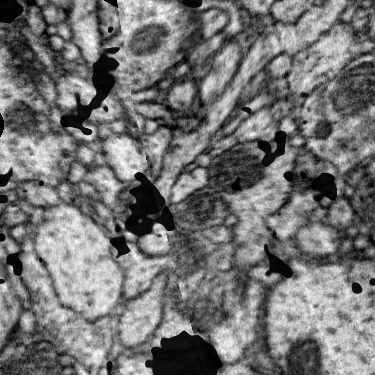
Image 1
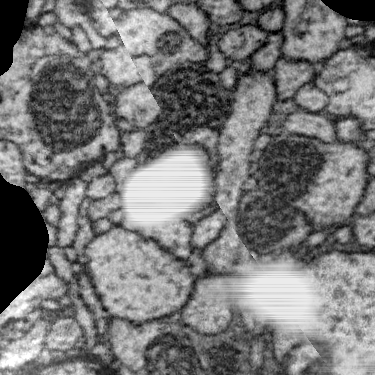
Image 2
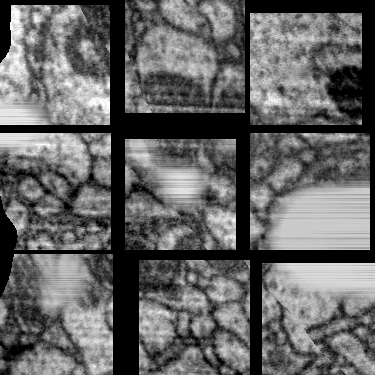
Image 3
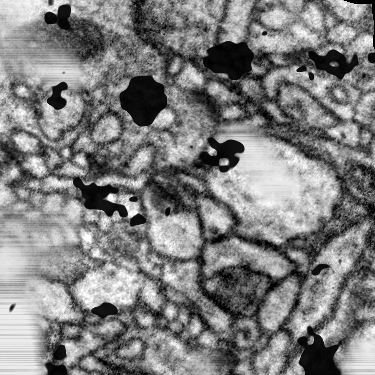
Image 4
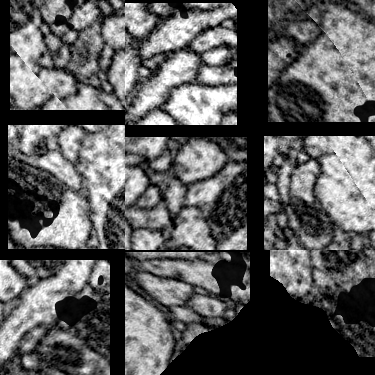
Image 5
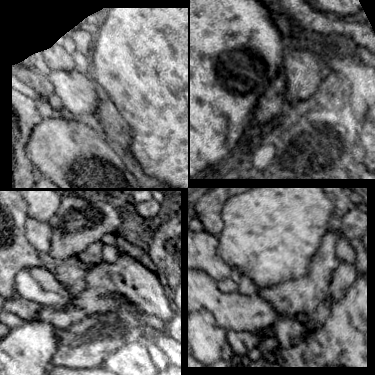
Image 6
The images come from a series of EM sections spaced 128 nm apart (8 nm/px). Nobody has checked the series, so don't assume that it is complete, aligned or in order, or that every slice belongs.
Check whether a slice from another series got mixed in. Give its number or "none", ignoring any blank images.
4

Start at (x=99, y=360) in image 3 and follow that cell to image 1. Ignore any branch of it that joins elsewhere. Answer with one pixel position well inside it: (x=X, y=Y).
(x=143, y=41)

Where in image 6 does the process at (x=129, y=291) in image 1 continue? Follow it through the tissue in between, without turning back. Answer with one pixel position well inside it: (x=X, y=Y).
(x=206, y=339)

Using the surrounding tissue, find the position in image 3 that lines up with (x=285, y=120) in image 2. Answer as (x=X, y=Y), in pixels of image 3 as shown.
(x=140, y=170)

